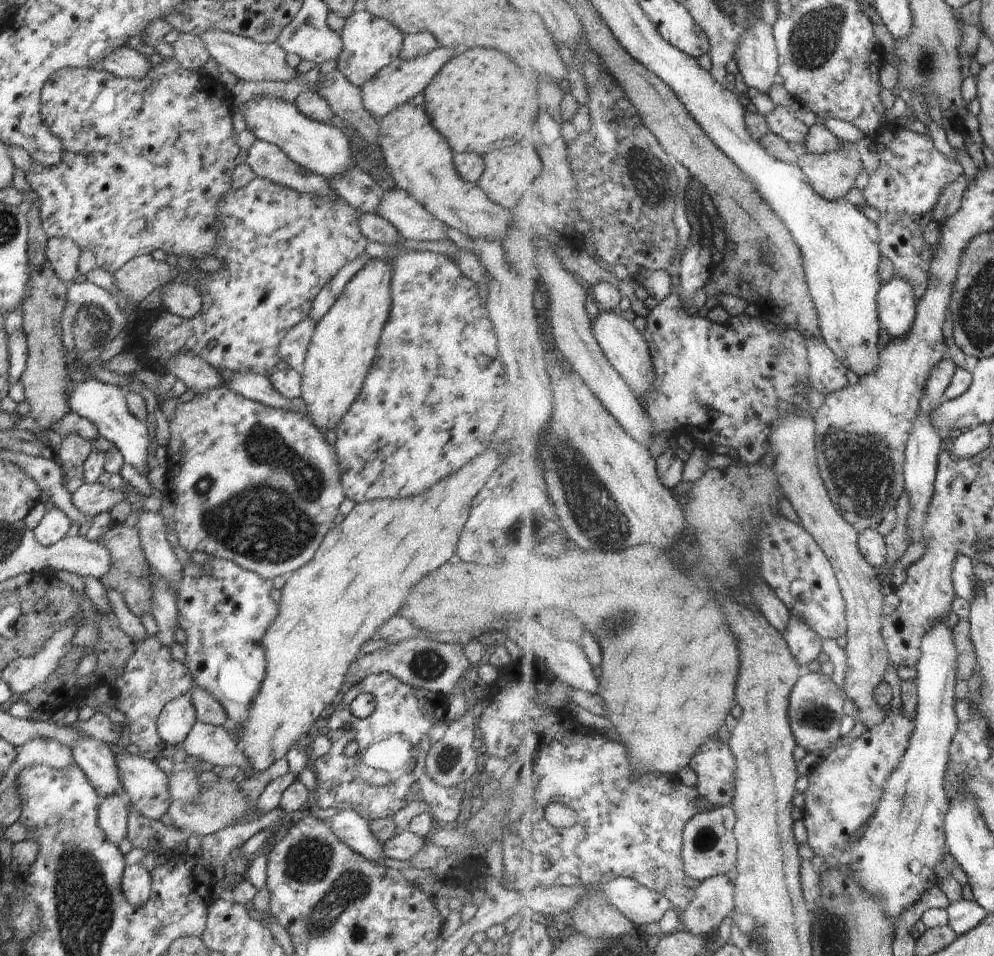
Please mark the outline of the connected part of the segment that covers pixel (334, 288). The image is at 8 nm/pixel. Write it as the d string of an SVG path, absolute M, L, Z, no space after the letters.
M358 258L343 266L335 278L327 282L327 285L316 295L308 318L312 319L316 324L320 319L323 319L332 308L335 300L342 294L346 284L351 281L356 271L359 271L368 259L370 258Z

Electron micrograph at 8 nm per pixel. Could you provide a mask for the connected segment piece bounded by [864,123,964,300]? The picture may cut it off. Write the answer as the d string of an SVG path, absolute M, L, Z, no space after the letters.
M897 123L888 126L884 134L876 136L874 142L880 156L880 166L864 189L866 203L881 213L878 224L883 256L895 262L896 275L913 282L922 300L930 286L935 253L935 246L926 242L924 234L934 218L934 210L944 190L964 174L964 166L941 153L929 133L917 133Z

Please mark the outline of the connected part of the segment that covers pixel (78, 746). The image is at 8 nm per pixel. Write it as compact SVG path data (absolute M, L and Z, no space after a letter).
M84 734L70 747L75 764L86 775L100 798L123 793L118 765L110 747L104 742Z

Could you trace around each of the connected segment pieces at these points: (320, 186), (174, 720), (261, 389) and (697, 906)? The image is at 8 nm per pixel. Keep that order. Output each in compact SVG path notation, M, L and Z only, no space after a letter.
M256 139L248 149L246 163L257 177L284 185L301 193L338 197L320 175L298 166L283 150L266 141Z
M188 695L171 700L162 709L157 721L158 734L166 745L179 746L197 721L195 708Z
M250 372L234 373L232 380L224 380L223 386L231 388L238 394L241 394L250 400L259 402L264 406L293 413L304 413L308 416L307 404L302 397L289 399L282 396L282 394L270 384L270 381L262 375Z
M728 874L703 880L696 889L695 901L681 916L682 929L698 934L718 930L736 908L736 886Z

